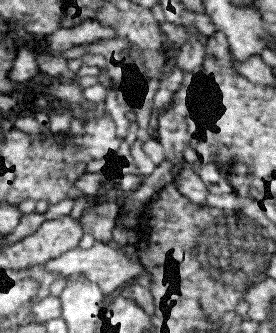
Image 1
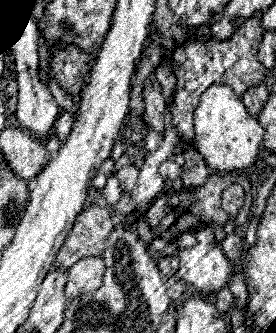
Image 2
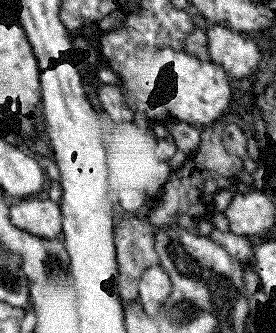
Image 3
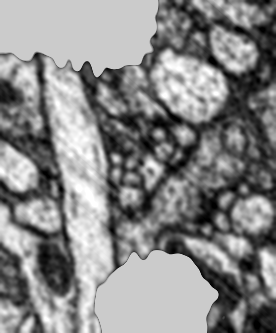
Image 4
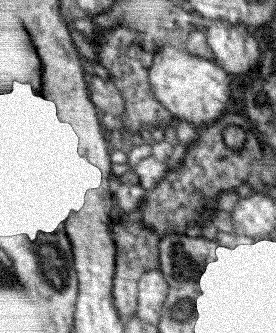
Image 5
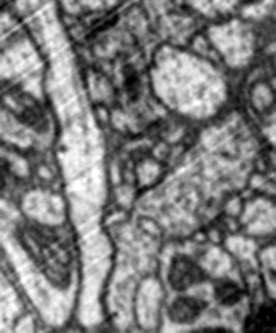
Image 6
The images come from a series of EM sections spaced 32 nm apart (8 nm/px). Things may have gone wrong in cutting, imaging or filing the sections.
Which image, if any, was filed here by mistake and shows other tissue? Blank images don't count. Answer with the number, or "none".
1

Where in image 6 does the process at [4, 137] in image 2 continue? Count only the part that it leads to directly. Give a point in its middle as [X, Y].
[41, 204]

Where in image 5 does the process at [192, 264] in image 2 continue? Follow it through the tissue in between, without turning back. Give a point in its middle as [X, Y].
[257, 216]

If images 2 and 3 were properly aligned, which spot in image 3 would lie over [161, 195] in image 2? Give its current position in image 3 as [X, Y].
[173, 177]

